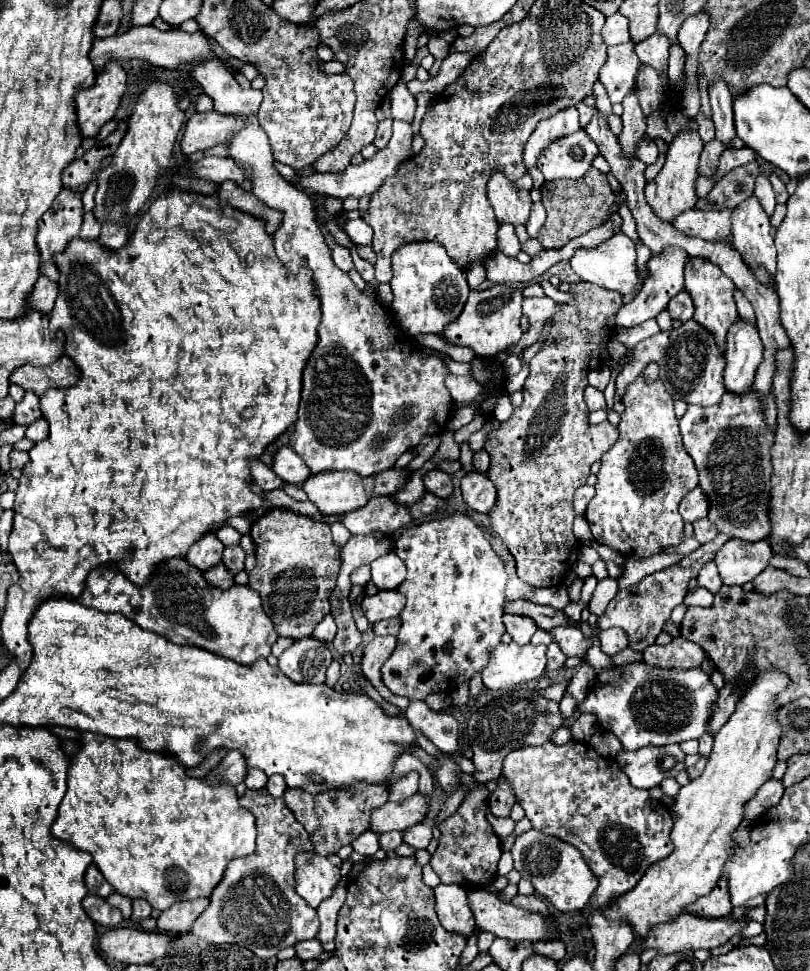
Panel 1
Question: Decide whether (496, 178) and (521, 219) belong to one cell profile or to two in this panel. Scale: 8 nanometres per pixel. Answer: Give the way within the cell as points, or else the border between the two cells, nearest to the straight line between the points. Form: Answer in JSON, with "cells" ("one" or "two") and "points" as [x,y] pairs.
{"cells":"one","points":[[504,186]]}

